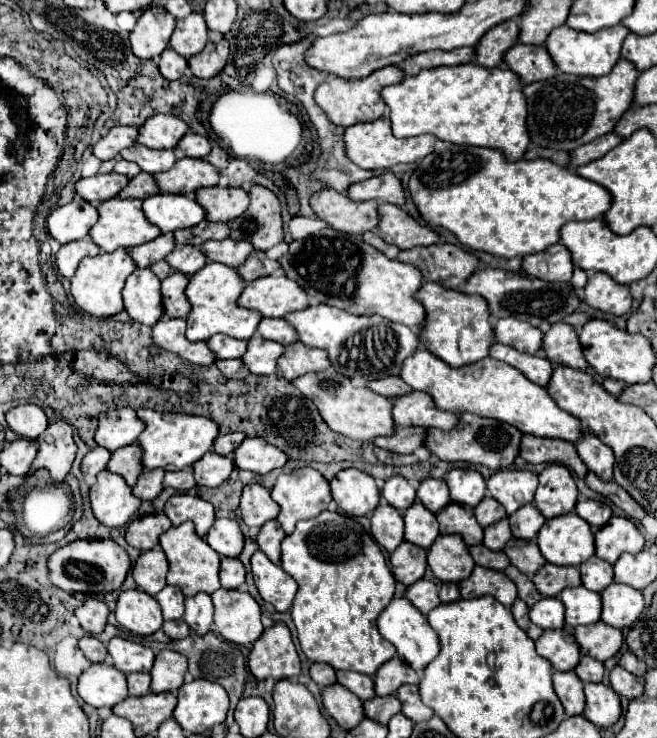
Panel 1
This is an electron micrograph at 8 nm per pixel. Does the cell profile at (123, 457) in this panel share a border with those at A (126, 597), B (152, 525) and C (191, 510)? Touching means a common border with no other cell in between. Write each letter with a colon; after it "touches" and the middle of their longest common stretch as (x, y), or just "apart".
A: apart
B: apart
C: apart

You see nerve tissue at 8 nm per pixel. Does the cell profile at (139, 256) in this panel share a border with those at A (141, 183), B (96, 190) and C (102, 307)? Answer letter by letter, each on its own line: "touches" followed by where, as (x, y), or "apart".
A: apart
B: apart
C: touches (131, 257)

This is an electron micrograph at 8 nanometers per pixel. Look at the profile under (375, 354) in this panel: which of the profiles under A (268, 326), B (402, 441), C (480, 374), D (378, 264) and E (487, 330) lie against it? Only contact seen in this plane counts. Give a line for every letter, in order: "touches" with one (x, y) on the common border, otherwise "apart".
A: touches (292, 326)
B: apart
C: touches (407, 357)
D: touches (366, 315)
E: touches (419, 338)

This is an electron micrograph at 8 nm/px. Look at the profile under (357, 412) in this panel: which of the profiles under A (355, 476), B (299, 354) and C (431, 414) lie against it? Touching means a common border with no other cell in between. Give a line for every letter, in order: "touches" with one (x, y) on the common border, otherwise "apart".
A: apart
B: touches (311, 372)
C: touches (392, 414)

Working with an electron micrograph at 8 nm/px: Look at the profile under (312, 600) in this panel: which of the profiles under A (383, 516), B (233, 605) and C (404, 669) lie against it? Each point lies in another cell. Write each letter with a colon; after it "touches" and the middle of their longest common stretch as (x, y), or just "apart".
A: touches (375, 540)
B: apart
C: touches (383, 663)

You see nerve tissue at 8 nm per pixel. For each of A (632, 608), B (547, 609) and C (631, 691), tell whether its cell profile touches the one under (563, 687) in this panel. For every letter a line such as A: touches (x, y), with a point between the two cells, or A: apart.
A: apart
B: apart
C: apart

